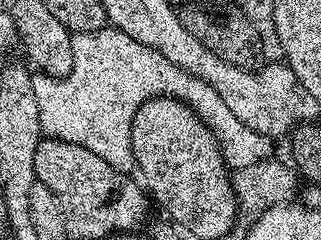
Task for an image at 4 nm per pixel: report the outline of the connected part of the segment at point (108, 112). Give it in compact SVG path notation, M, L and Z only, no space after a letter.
M106 25L97 32L79 32L71 41L73 64L71 73L63 77L33 75L35 105L39 105L39 125L46 139L71 141L71 145L83 145L91 149L107 165L126 173L134 170L131 133L137 110L149 99L172 97L185 103L213 131L226 167L239 173L243 169L264 162L274 154L270 136L247 129L231 109L227 109L223 97L194 75L188 75L179 65L167 61L163 53L127 37L119 28Z

